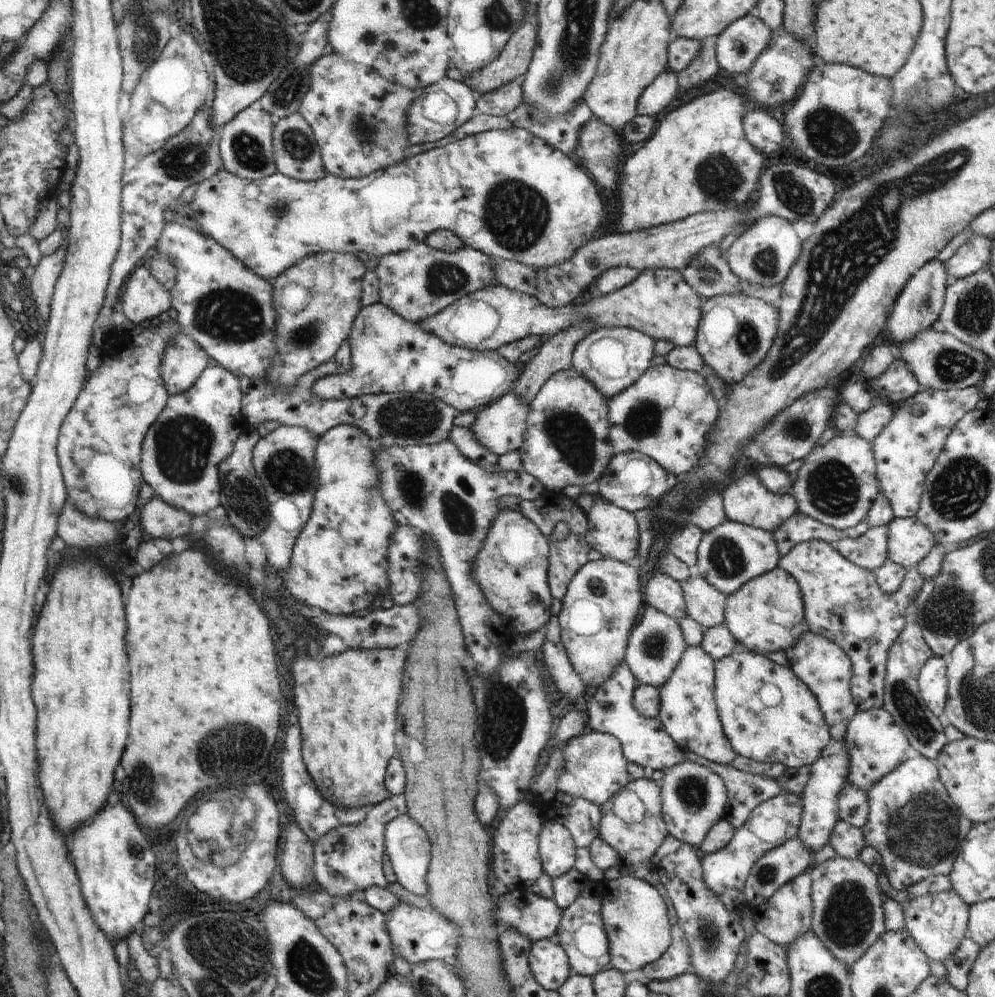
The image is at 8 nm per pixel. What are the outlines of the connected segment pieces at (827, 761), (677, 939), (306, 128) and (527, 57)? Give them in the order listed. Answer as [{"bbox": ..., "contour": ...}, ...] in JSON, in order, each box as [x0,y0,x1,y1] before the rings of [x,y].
[{"bbox":[797,740,849,853],"contour":[[[831,740],[827,747],[821,750],[819,759],[811,765],[808,784],[800,794],[802,795],[803,813],[797,837],[812,853],[829,844],[831,832],[840,819],[838,796],[840,796],[842,787],[847,782],[848,771],[849,756],[842,740]]]},{"bbox":[640,869,693,981],"contour":[[[650,869],[641,873],[640,877],[658,889],[666,905],[671,924],[670,946],[655,963],[647,964],[643,968],[646,978],[650,978],[651,981],[667,981],[684,973],[692,973],[693,968],[690,966],[690,953],[685,940],[685,934],[679,927],[672,899],[668,896],[666,888],[660,882],[659,874]]]},{"bbox":[273,112,328,181],"contour":[[[299,112],[275,122],[273,159],[278,173],[299,181],[317,181],[328,175],[321,159],[320,147],[315,142],[312,127]]]},{"bbox":[462,3,537,93],"contour":[[[528,3],[529,12],[523,25],[510,37],[500,56],[477,71],[462,73],[462,82],[472,90],[489,93],[518,78],[528,70],[536,48],[537,16],[535,6]]]}]

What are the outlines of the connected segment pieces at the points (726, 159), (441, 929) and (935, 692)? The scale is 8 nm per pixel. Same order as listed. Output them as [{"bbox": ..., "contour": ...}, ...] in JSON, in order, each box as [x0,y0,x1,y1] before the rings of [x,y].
[{"bbox":[618,87,766,233],"contour":[[[728,87],[702,94],[678,106],[664,116],[654,136],[634,154],[626,158],[619,176],[622,216],[618,233],[648,230],[675,223],[698,213],[738,209],[749,205],[757,196],[761,174],[766,170],[764,156],[748,142],[743,129],[747,108],[742,96]]]},{"bbox":[384,902,461,968],"contour":[[[401,902],[384,915],[387,916],[387,929],[391,936],[395,956],[398,953],[402,954],[410,966],[422,961],[442,959],[452,968],[456,968],[454,962],[457,958],[461,932],[454,926],[454,923],[450,924],[451,920],[441,912],[432,906],[419,909],[414,905]]]},{"bbox":[917,657,948,718],"contour":[[[932,657],[920,669],[917,678],[919,689],[926,706],[940,718],[948,696],[947,659]]]}]

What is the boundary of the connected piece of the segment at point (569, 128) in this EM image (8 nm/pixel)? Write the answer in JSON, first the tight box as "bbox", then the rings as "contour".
{"bbox":[507,100,594,156],"contour":[[[584,100],[576,104],[577,106],[566,119],[545,119],[544,117],[534,119],[533,115],[529,114],[529,107],[524,102],[508,113],[507,117],[514,127],[531,132],[552,148],[570,156],[570,154],[576,153],[579,146],[578,139],[581,128],[594,118],[593,112]]]}

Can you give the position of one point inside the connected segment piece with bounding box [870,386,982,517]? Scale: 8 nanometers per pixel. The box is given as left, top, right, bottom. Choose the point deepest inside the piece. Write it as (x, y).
(905, 451)

